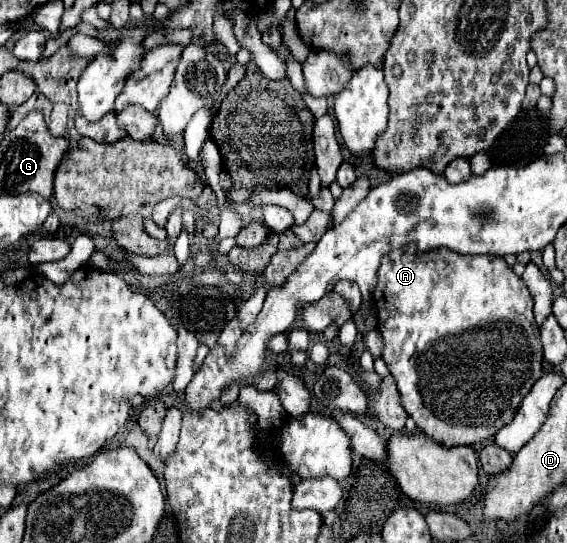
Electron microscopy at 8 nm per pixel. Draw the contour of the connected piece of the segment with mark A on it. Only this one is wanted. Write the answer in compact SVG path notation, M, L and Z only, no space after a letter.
M405 247L405 251L391 251L381 259L381 267L377 271L377 285L373 291L373 301L377 309L377 329L383 337L383 353L381 357L385 359L391 375L397 381L397 389L401 393L401 403L405 411L415 419L417 427L441 443L443 447L453 447L453 445L473 445L473 443L483 443L491 439L501 427L505 427L517 413L523 397L531 391L533 383L541 377L543 373L543 347L539 339L539 329L533 319L533 297L525 285L525 281L515 275L515 271L505 263L503 257L495 255L457 255L455 251L449 251L445 247L437 247L437 251L429 251L429 255L417 255L413 247Z

